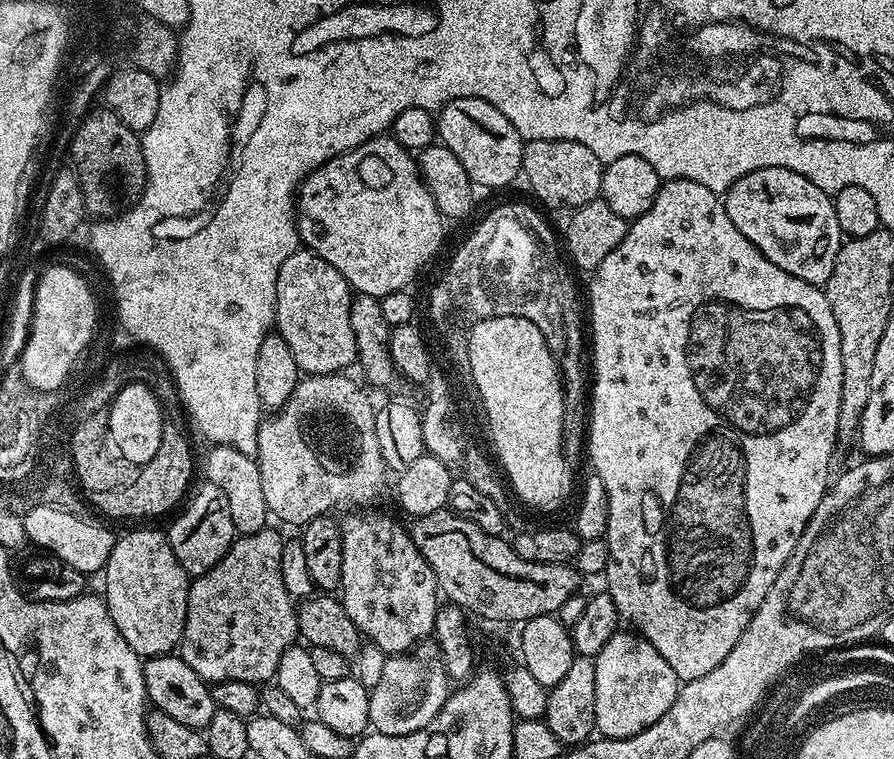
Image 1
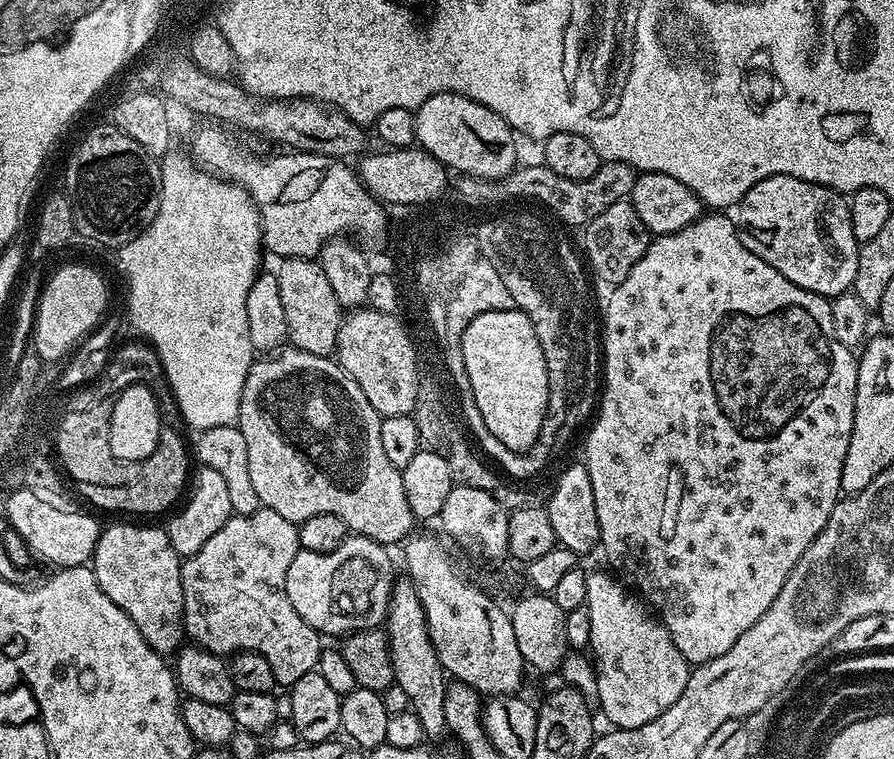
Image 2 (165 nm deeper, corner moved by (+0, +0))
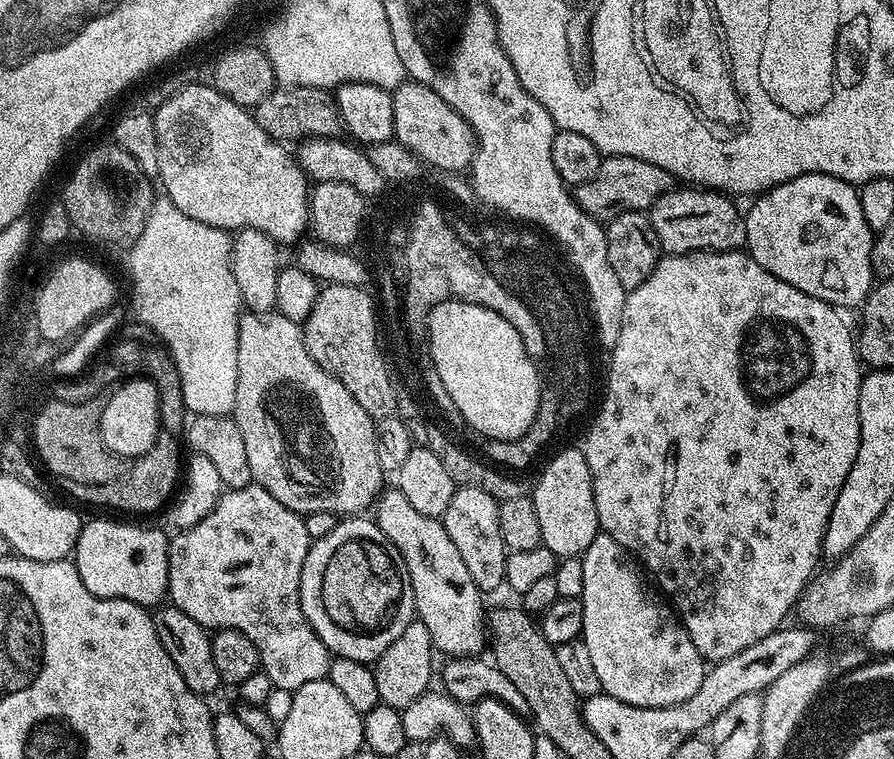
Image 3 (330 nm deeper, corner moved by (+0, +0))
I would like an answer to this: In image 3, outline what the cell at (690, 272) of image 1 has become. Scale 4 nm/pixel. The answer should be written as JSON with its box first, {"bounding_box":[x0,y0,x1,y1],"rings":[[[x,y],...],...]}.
{"bounding_box":[588,250,862,661],"rings":[[[744,250],[661,255],[650,278],[624,297],[622,330],[618,330],[618,342],[612,348],[598,422],[588,441],[594,506],[598,510],[601,533],[614,538],[614,542],[621,544],[649,573],[652,571],[660,579],[659,591],[672,599],[671,607],[705,661],[730,658],[781,627],[813,579],[816,563],[822,560],[828,519],[838,490],[842,490],[842,482],[846,482],[846,474],[850,474],[850,466],[854,466],[854,458],[858,458],[860,441],[858,402],[862,361],[853,333],[852,336],[848,333],[839,315],[843,316],[833,305],[782,282],[782,278],[758,266]]]}

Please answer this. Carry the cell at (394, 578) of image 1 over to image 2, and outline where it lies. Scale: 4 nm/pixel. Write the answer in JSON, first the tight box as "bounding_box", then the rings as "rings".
{"bounding_box":[386,578,450,737],"rings":[[[407,578],[397,579],[390,593],[386,631],[388,644],[392,647],[392,661],[396,674],[395,684],[402,686],[411,711],[415,712],[418,720],[422,722],[425,737],[445,735],[447,720],[443,702],[446,701],[450,684],[446,679],[444,667],[438,662],[436,651],[430,642],[426,614],[422,610],[422,602],[418,598],[416,587]]]}

